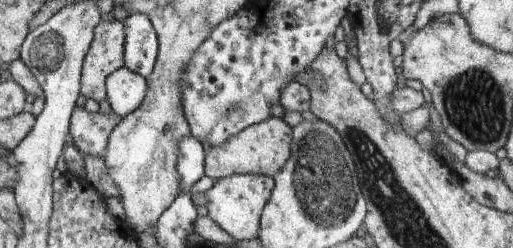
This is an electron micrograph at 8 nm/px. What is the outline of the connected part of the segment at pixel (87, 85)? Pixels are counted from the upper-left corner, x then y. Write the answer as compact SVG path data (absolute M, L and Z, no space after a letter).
M107 18L96 27L95 39L84 60L80 94L98 103L106 100L106 79L124 66L125 20Z

